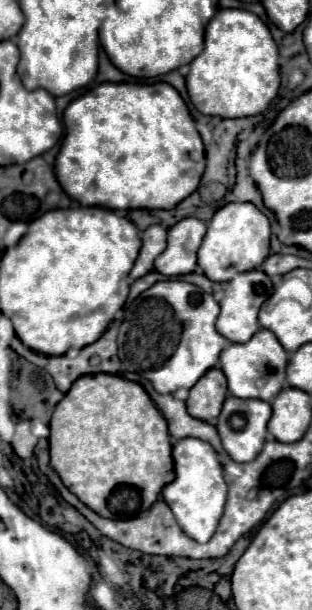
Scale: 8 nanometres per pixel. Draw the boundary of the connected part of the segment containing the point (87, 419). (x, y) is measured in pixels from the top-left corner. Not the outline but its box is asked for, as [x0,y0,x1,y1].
[51,374,173,518]

